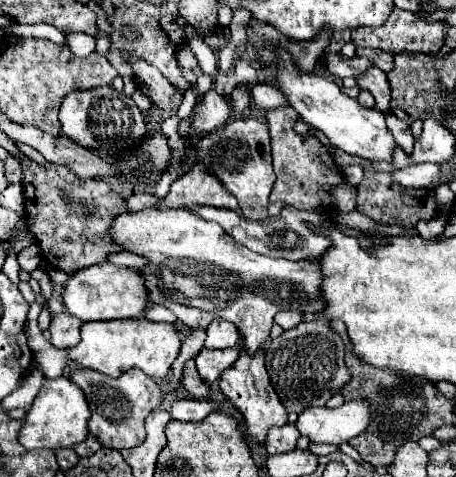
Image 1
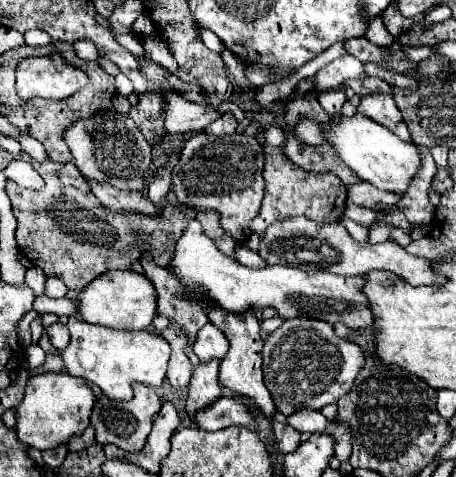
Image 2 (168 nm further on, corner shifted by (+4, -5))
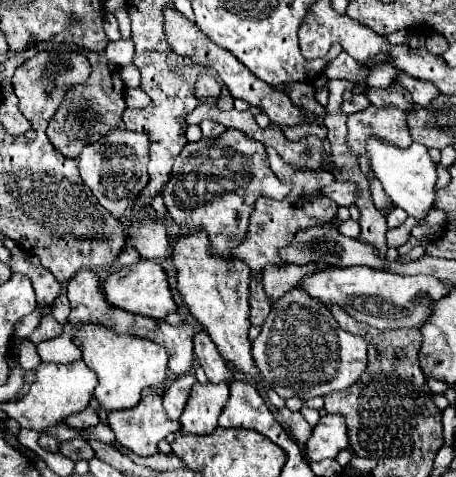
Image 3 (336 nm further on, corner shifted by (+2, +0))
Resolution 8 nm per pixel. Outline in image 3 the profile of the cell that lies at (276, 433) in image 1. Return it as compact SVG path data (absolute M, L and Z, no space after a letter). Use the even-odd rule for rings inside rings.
M281 408L279 414L281 414L283 422L289 426L291 436L293 436L299 444L305 444L307 438L311 436L311 432L313 432L313 426L303 418L303 414L301 414L301 412L291 412L289 408Z

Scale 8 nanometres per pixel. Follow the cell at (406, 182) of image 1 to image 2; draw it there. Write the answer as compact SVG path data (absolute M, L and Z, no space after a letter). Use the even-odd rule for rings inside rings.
M357 183L347 187L347 203L355 203L361 207L375 209L377 205L397 205L403 195L393 195L391 191L377 191L377 187L369 183Z

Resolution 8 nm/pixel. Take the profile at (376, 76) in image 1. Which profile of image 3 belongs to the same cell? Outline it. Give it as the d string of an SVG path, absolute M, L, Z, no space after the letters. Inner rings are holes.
M369 106L367 110L349 114L347 128L349 128L347 146L355 154L359 170L367 178L375 178L371 174L371 164L365 152L367 136L375 136L375 138L379 136L385 142L391 142L393 146L399 146L399 148L407 148L413 142L407 128L407 114L403 110L397 110L395 106L387 106L383 110Z

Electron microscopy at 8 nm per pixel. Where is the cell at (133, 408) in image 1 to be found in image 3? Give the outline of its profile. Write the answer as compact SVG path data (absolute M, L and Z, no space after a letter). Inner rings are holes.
M149 392L141 398L139 406L131 408L131 410L119 410L119 412L111 412L109 416L109 428L115 432L115 438L121 446L133 450L139 456L153 456L157 454L157 444L167 436L177 432L181 426L179 422L171 422L165 414L165 408L161 404L161 396L157 392Z

